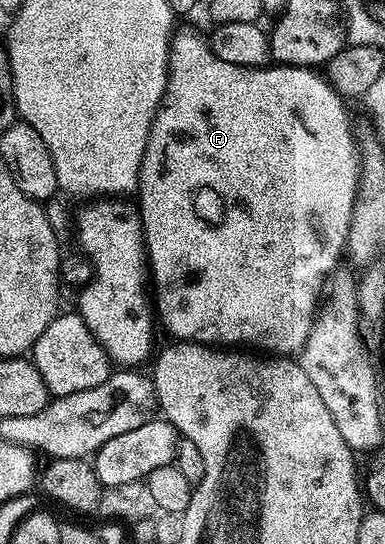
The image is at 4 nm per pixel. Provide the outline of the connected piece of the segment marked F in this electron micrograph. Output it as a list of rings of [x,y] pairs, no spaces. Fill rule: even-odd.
[[[189,29],[182,33],[174,32],[169,42],[169,77],[166,79],[165,93],[161,96],[161,105],[153,116],[149,141],[145,144],[145,154],[141,159],[141,170],[137,173],[136,192],[141,193],[139,212],[141,230],[145,232],[147,269],[152,284],[153,281],[157,284],[155,313],[160,324],[161,321],[165,324],[170,338],[200,341],[202,345],[214,347],[266,349],[269,355],[293,355],[304,344],[319,308],[323,286],[336,268],[335,259],[349,240],[349,216],[356,197],[359,158],[351,125],[349,129],[345,122],[345,109],[341,106],[343,98],[332,89],[322,74],[320,77],[317,74],[320,72],[299,65],[274,64],[273,69],[269,68],[252,69],[235,67],[235,63],[223,63],[223,59],[211,51],[204,36],[200,37]]]

